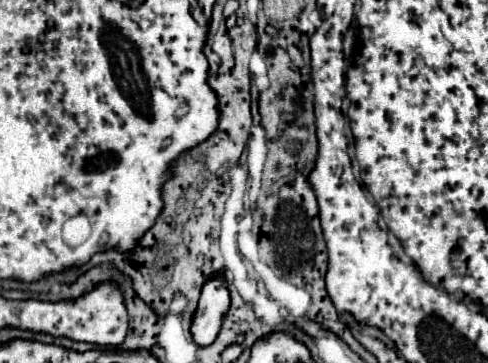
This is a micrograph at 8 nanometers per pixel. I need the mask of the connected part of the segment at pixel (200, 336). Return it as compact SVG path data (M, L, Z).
M221 275L211 277L201 289L201 297L191 319L191 335L199 347L207 347L215 341L227 309L229 291L225 279Z

